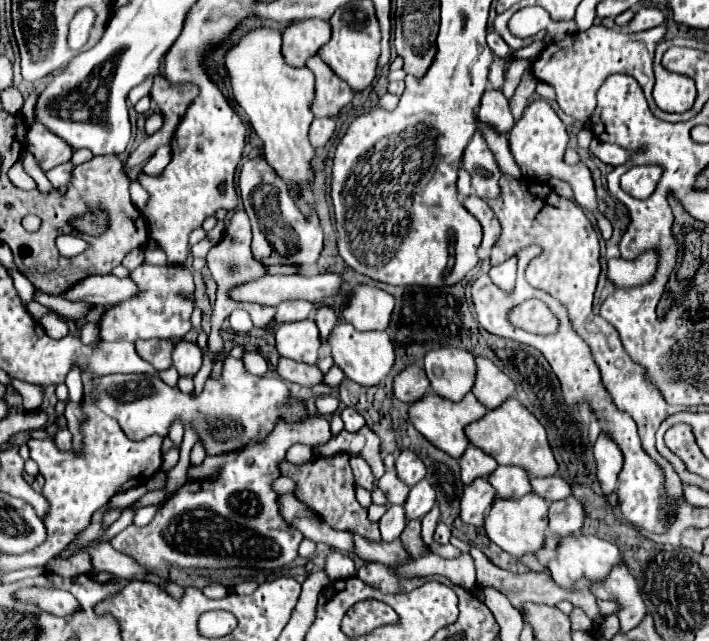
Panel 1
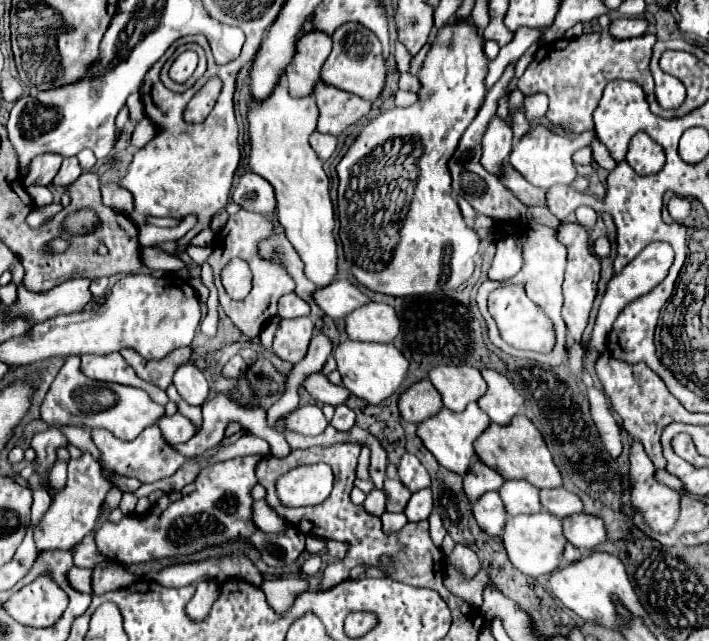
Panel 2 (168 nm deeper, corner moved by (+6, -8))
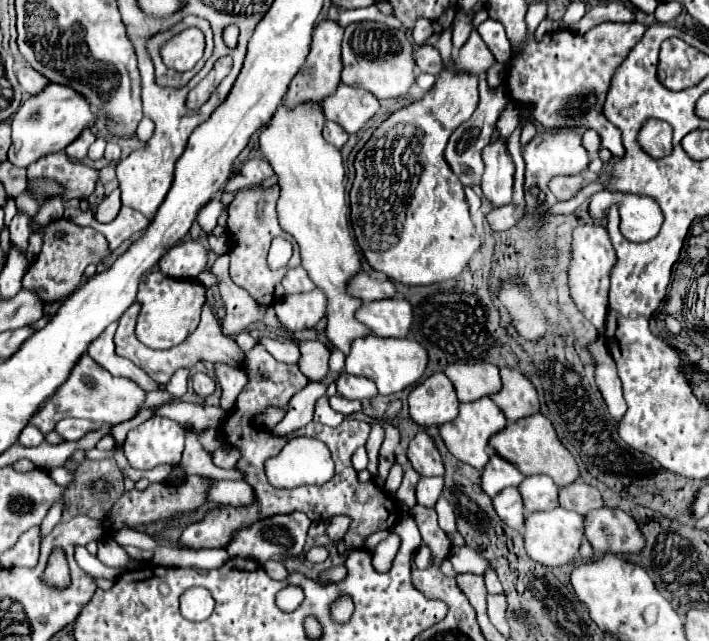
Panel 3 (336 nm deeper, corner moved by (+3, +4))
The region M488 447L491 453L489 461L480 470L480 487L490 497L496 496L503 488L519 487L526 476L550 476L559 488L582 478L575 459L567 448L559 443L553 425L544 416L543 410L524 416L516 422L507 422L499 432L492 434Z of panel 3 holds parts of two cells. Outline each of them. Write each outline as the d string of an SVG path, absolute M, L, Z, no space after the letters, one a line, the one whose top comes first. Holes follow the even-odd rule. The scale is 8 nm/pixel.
M543 410L530 416L524 416L516 422L507 422L507 425L499 432L492 434L488 447L491 452L497 453L504 460L515 465L524 476L534 476L536 474L550 476L559 488L582 478L575 459L567 448L559 443L553 425L544 416Z
M491 452L489 461L480 470L480 487L490 497L496 496L503 488L519 487L525 479L523 473L497 453Z

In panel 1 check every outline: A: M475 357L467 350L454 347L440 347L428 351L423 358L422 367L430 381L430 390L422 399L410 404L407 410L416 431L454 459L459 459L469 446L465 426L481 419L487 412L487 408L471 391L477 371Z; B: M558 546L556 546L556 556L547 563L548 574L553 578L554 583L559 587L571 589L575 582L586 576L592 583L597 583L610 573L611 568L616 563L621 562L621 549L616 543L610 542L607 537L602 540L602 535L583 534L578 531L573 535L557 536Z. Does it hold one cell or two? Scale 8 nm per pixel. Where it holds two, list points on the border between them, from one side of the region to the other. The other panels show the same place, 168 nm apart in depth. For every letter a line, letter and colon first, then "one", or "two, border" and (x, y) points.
A: two, border (430, 390), (453, 401), (459, 400), (470, 391)
B: one

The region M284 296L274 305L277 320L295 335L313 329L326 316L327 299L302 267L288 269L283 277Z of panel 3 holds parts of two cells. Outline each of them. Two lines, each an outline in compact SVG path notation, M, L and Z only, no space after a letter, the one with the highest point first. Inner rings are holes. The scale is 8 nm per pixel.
M302 267L288 269L287 274L283 277L282 287L284 295L302 295L311 292L315 284L307 275L307 271Z
M320 288L302 295L284 295L274 305L277 320L295 335L313 329L326 316L327 299Z

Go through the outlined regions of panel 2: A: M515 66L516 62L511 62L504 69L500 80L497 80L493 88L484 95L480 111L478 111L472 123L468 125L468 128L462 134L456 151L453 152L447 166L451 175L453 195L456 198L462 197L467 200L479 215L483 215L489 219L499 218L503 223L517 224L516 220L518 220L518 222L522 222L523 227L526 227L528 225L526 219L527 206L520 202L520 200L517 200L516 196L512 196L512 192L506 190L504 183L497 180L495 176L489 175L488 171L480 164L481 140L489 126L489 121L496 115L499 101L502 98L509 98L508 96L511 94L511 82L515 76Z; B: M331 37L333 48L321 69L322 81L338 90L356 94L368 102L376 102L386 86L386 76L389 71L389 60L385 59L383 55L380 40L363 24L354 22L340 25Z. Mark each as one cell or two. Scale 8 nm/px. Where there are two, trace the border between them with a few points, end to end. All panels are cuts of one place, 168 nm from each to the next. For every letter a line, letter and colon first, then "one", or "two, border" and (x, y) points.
A: one
B: one

